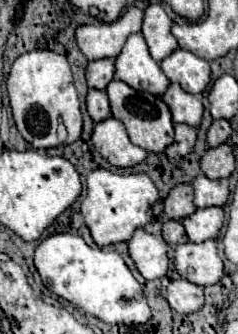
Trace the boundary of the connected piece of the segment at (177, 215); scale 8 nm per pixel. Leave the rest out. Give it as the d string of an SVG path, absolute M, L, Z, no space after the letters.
M185 183L175 185L165 199L165 213L169 215L169 219L181 221L195 211L197 211L197 207L193 203L193 187L185 185Z

